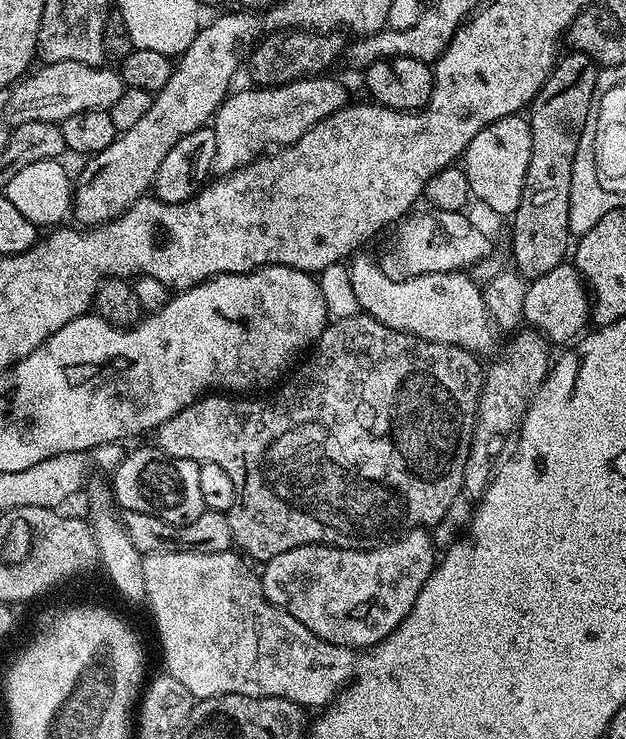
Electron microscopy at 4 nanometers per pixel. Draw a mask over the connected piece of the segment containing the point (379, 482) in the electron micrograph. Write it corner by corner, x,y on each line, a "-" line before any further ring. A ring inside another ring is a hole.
363,314
332,320
325,324
323,334
316,339
307,356
308,361
300,369
297,367
275,389
277,392
273,396
264,396
261,400
248,400
252,398
208,394
194,401
178,414
174,414
174,418
166,418
166,422
162,422
154,429
155,447
174,458
195,460
199,465
214,463
226,470
236,491
236,500
226,513
232,531
233,545
245,557
253,556
254,559
260,560
259,562
267,562
270,558
286,550
294,550
303,544
335,544
337,548
355,548
375,541
380,538
375,536
380,536
383,532
395,533
397,530
433,526
432,524
438,523
451,510
452,503
458,498
461,499
464,491
466,458
472,449
476,411
485,378
485,373
482,368
480,372
480,364
476,361
479,359
466,349
456,347
455,344
431,344
429,340
419,340
408,332
399,332
378,322
373,316

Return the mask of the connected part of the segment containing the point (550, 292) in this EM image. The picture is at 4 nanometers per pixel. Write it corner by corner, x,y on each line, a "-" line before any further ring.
565,262
554,266
550,274
542,274
542,278
529,283
526,290
524,324
539,332
545,340
553,345
560,344
559,346
575,341
589,327
590,292
575,263

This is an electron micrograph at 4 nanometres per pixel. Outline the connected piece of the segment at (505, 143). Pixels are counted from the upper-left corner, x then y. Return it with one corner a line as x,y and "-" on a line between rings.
520,114
498,118
498,122
490,122
490,126
478,130
462,157
472,196
504,218
511,218
518,210
518,202
522,202
526,166
530,166
530,126

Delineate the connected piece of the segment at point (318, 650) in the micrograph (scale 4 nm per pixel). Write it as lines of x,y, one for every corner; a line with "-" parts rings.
229,550
227,552
219,552
218,554
202,554
201,552
149,552
144,556
143,577
145,579
145,598
146,608
152,611
152,620
156,623
156,632
160,635
160,648
164,651
164,664
167,675
178,678
178,682
182,682
182,686
186,686
186,690
190,690
190,694
196,700
205,700
206,698
214,698
222,694
246,694
247,696
273,696
274,698
286,698
290,702
299,704
305,709
315,710
323,709
336,699
341,688
345,687
356,675
356,665
358,656
353,649
343,648
337,644
326,642
322,638
318,638
310,630
306,630
306,626
302,626
302,622
298,622
298,618
294,618
289,612
271,604
264,597
263,590
260,589
260,582
257,573
251,572
247,568
245,557
239,551

